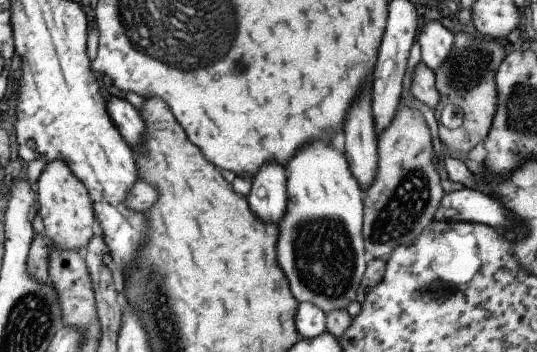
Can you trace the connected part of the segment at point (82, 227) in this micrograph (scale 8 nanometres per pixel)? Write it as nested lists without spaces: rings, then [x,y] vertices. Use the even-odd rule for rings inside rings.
[[[52,160],[46,163],[41,176],[37,179],[37,185],[39,202],[37,213],[44,221],[44,228],[47,236],[52,240],[52,245],[61,249],[82,250],[86,253],[89,242],[94,238],[94,229],[92,227],[95,218],[93,202],[86,186],[72,173],[72,170],[64,160]]]

